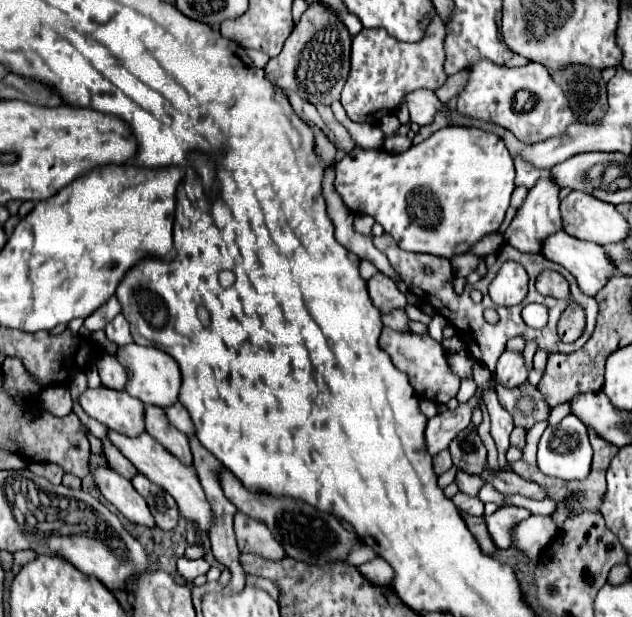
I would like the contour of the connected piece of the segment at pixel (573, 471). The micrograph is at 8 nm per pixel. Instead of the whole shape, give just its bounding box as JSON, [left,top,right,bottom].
[538,414,592,480]

